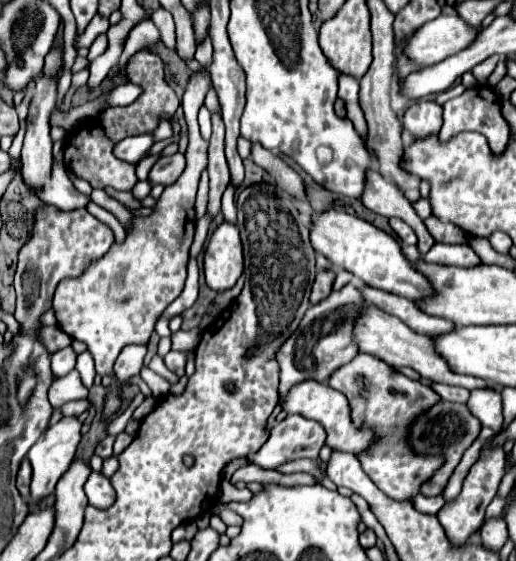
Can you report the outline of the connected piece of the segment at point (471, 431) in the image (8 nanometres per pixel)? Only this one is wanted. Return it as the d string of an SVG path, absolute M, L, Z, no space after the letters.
M439 402L433 406L433 410L425 412L421 418L417 418L417 422L411 428L411 436L409 436L409 444L417 454L443 454L445 456L445 464L435 472L433 480L427 480L421 486L421 494L423 496L439 496L449 480L449 476L453 474L455 466L459 464L463 452L473 444L473 440L479 436L481 430L481 422L467 410L465 404L455 404L455 402Z

